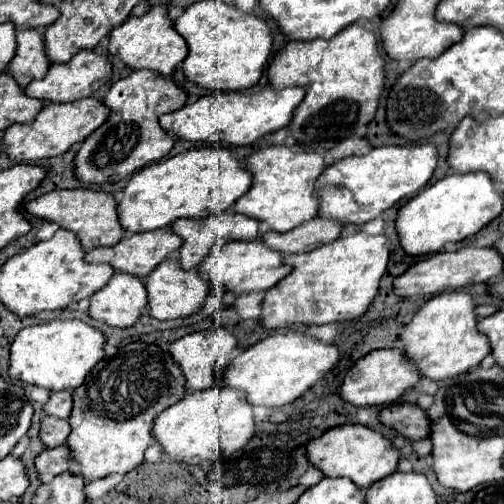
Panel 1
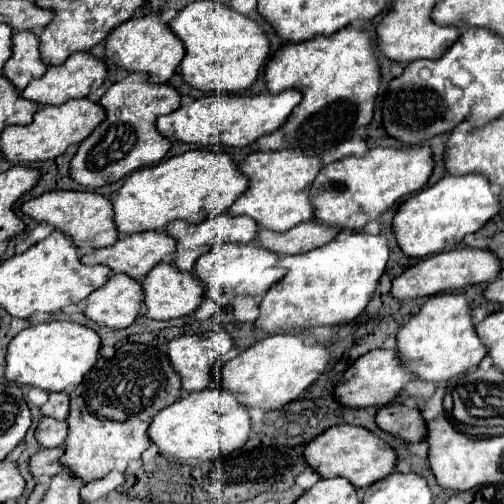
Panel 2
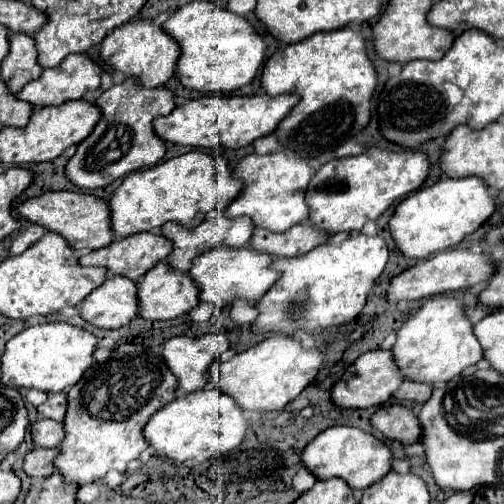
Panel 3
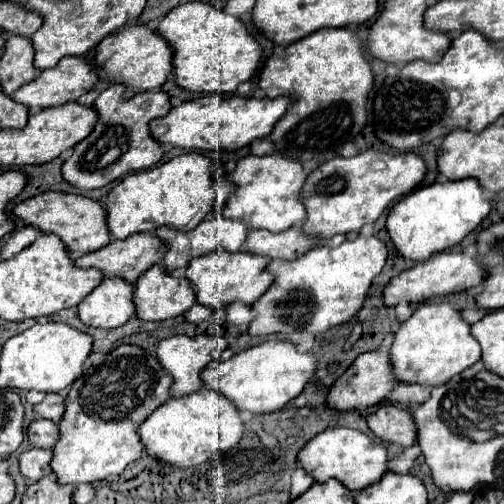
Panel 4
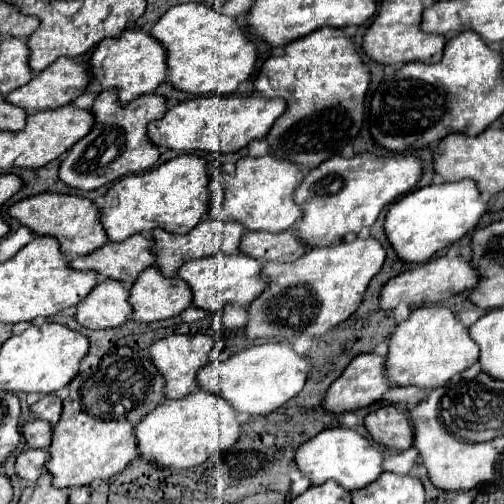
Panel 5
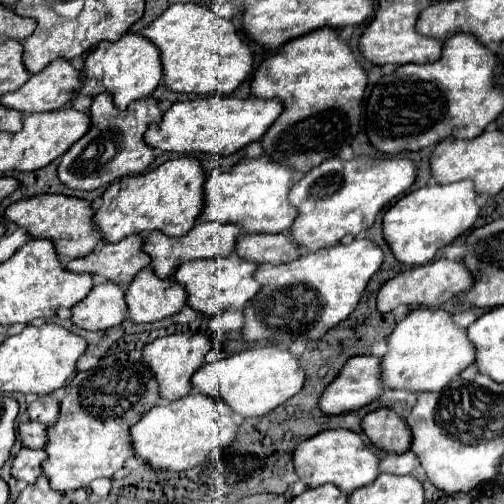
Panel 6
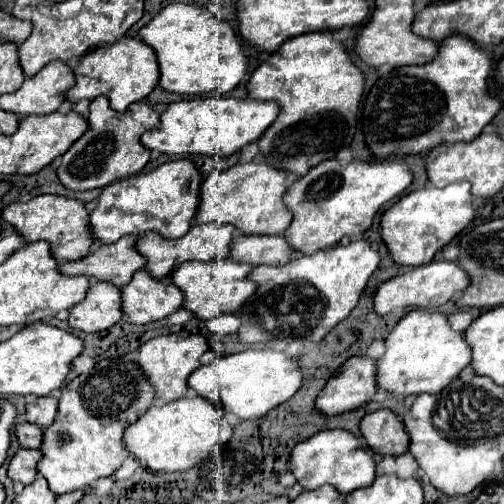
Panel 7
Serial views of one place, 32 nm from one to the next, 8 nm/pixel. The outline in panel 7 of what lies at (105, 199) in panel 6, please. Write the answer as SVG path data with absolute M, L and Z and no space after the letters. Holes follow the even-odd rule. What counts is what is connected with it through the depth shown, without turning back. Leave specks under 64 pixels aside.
M178 158L154 168L152 172L136 174L106 186L98 198L98 206L90 214L90 226L96 240L112 244L126 234L140 236L152 230L164 238L184 236L194 224L202 180L200 170L190 158Z

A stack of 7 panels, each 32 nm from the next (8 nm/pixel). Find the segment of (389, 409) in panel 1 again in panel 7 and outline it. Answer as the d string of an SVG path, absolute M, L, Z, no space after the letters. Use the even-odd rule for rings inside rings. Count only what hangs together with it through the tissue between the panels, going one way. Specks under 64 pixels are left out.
M376 410L372 414L366 414L360 422L360 430L368 446L380 454L400 456L408 450L410 436L402 420L398 420L392 410Z

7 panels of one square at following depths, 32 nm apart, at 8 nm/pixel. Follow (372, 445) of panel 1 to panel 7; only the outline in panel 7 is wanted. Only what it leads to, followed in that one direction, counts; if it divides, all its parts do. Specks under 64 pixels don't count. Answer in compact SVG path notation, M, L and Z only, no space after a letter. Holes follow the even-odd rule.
M322 430L312 438L296 444L290 454L290 466L296 480L306 490L316 490L324 484L332 484L338 492L350 494L356 488L372 484L376 478L376 458L370 448L362 448L362 440L348 430Z

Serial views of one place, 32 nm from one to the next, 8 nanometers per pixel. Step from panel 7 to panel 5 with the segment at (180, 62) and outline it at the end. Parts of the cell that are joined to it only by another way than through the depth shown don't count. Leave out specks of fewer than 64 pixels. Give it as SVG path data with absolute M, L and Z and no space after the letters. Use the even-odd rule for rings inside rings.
M188 2L172 6L150 32L164 44L166 52L170 52L170 80L184 92L229 95L240 82L246 82L256 68L258 50L244 28L240 28L232 16L224 16L208 4Z

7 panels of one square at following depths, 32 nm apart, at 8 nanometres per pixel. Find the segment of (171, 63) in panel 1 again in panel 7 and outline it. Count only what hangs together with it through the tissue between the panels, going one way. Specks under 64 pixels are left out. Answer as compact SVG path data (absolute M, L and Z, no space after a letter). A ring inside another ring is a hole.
M124 36L120 42L104 44L92 52L88 52L80 66L74 68L76 72L76 86L68 92L68 102L76 102L80 98L94 100L96 96L108 96L112 108L124 112L132 102L144 100L160 80L160 66L156 60L156 52L152 46L138 36Z

